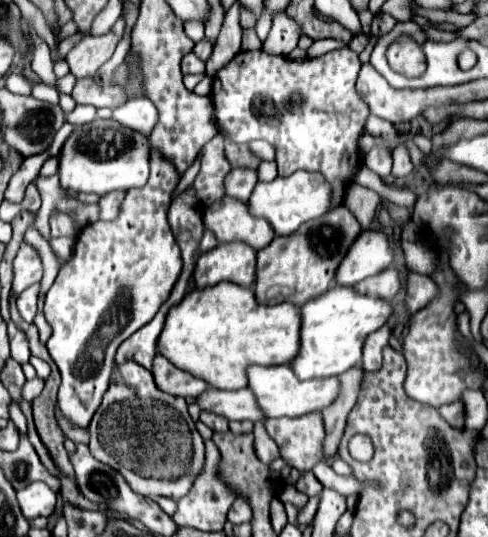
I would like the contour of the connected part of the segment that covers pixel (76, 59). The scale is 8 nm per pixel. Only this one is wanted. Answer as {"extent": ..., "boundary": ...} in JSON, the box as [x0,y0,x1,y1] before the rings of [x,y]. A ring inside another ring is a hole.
{"extent":[66,17,125,78],"boundary":[[[120,17],[113,25],[108,34],[102,36],[84,36],[66,56],[70,64],[70,72],[76,78],[92,78],[96,70],[110,60],[114,54],[116,44],[120,42],[120,36],[123,36],[125,30],[125,21]]]}

